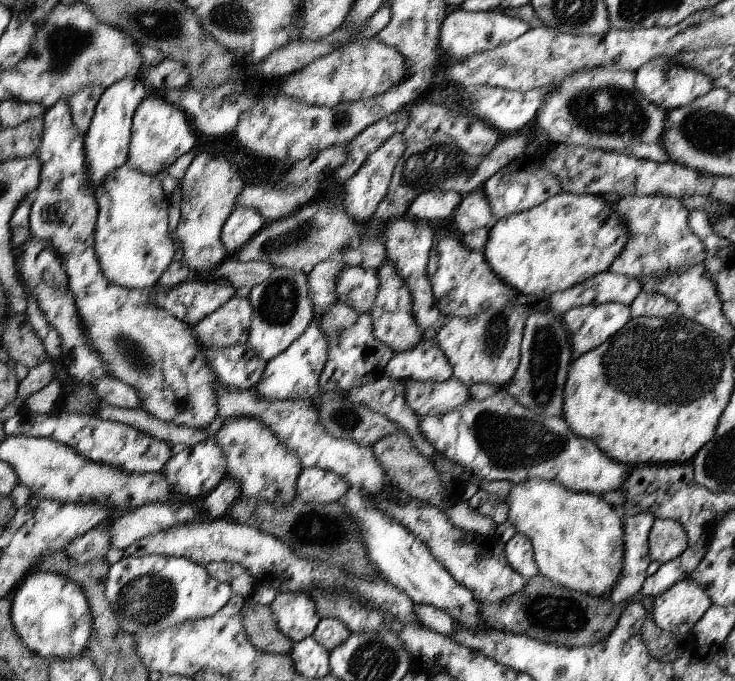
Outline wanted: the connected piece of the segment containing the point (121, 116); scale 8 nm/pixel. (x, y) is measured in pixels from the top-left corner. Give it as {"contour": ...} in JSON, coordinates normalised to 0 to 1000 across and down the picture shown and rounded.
{"contour":[[[190,110],[171,112],[170,116],[161,117],[159,122],[151,123],[139,135],[139,141],[136,141],[136,147],[133,147],[129,156],[120,194],[117,194],[117,200],[114,201],[116,220],[121,229],[122,260],[127,264],[127,279],[129,285],[132,273],[136,273],[141,264],[152,257],[155,250],[159,250],[174,238],[176,211],[180,209],[181,170],[185,167],[186,159],[192,156],[193,147],[201,140],[201,135],[203,131]]]}

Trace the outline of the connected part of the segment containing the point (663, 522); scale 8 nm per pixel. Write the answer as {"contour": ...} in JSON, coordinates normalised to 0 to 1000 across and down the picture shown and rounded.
{"contour":[[[890,762],[882,789],[884,822],[899,830],[925,819],[936,808],[936,787],[924,767],[914,762]]]}

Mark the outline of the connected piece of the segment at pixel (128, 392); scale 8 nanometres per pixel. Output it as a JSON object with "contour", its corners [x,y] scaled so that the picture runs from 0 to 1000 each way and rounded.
{"contour":[[[152,551],[133,555],[124,564],[131,581],[143,593],[161,596],[163,599],[192,599],[193,587],[184,570],[169,564]]]}

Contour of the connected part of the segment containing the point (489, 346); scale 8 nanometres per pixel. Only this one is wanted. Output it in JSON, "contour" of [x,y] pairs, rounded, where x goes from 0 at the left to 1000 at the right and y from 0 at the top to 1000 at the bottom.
{"contour":[[[703,446],[679,457],[656,458],[639,468],[611,467],[590,498],[612,532],[615,554],[631,567],[664,562],[687,570],[705,540],[714,471],[724,458],[721,449]]]}

